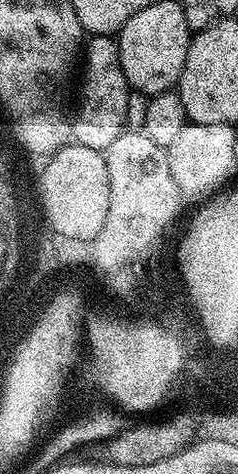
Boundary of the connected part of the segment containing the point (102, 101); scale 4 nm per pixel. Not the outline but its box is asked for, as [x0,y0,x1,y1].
[71,35,131,152]

